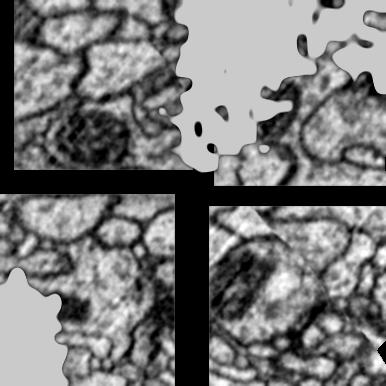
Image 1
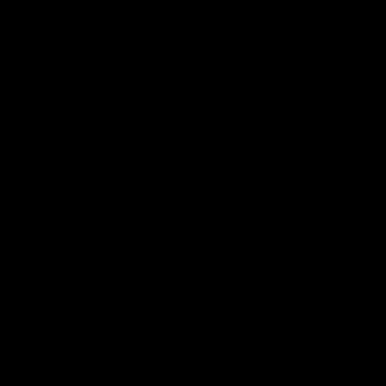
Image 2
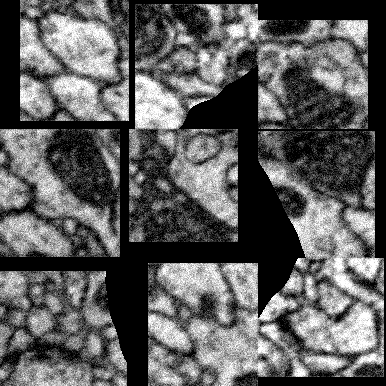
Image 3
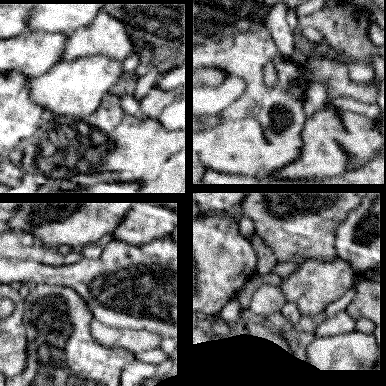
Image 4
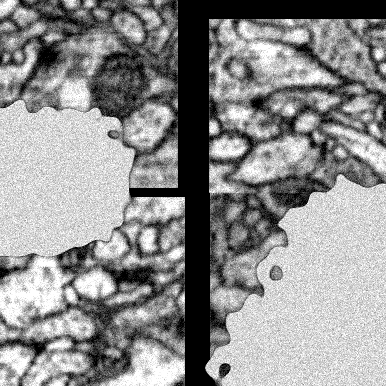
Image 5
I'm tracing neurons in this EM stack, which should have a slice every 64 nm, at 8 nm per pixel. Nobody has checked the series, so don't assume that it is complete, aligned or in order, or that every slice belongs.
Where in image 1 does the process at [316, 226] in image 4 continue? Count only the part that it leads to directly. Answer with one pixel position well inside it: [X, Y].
[266, 288]

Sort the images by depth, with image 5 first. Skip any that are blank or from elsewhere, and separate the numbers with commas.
5, 1, 3, 4

